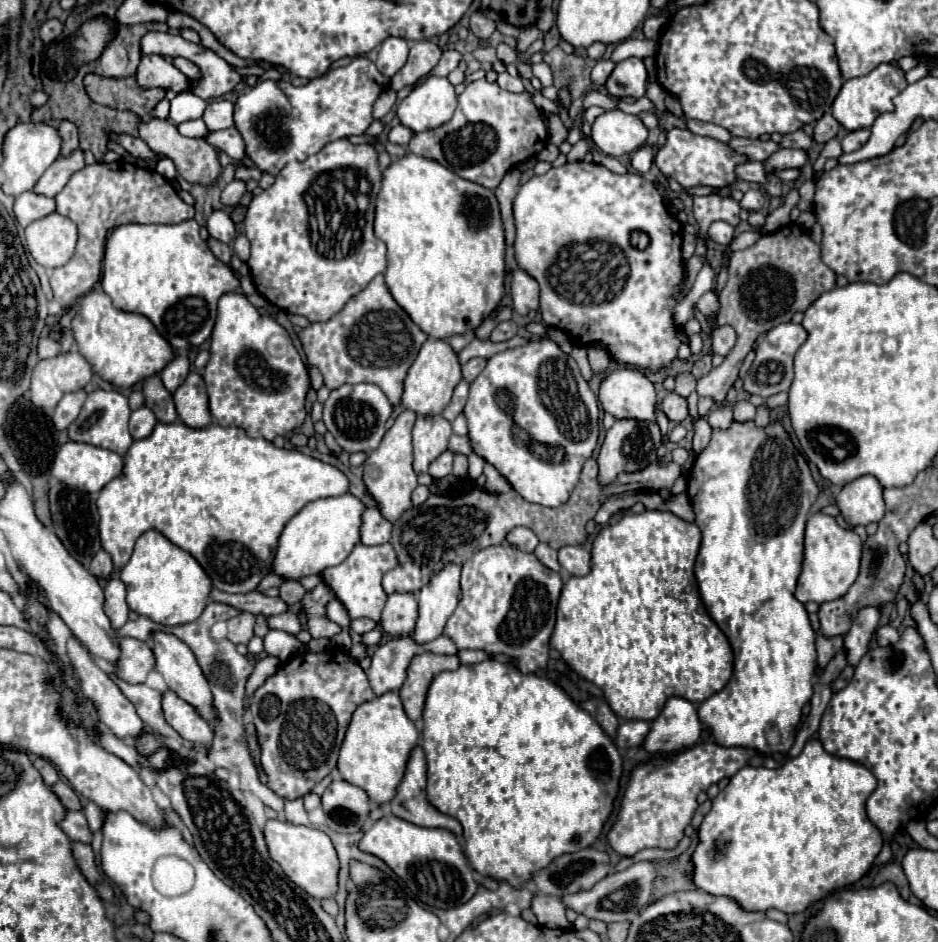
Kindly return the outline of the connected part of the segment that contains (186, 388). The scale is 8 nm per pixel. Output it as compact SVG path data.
M191 372L187 380L175 390L173 394L177 414L179 418L191 426L191 428L205 428L209 422L213 422L209 412L209 400L203 376L197 372Z

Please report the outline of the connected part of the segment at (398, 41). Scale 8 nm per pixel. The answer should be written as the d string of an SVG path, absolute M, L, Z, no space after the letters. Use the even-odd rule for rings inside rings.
M387 38L379 46L379 56L377 56L377 68L383 76L391 78L395 72L403 68L409 56L409 42L403 38Z

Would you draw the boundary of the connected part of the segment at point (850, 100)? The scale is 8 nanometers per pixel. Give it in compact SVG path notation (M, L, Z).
M879 64L873 72L869 72L867 76L859 76L859 78L851 78L843 82L841 92L837 94L831 110L833 116L843 124L845 130L853 132L853 130L861 130L861 128L871 128L871 124L875 122L875 118L883 112L891 112L893 110L893 98L903 92L907 88L907 80L905 80L905 72L893 64Z

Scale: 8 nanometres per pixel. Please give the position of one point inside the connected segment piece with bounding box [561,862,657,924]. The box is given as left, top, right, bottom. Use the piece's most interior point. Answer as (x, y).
(621, 896)

